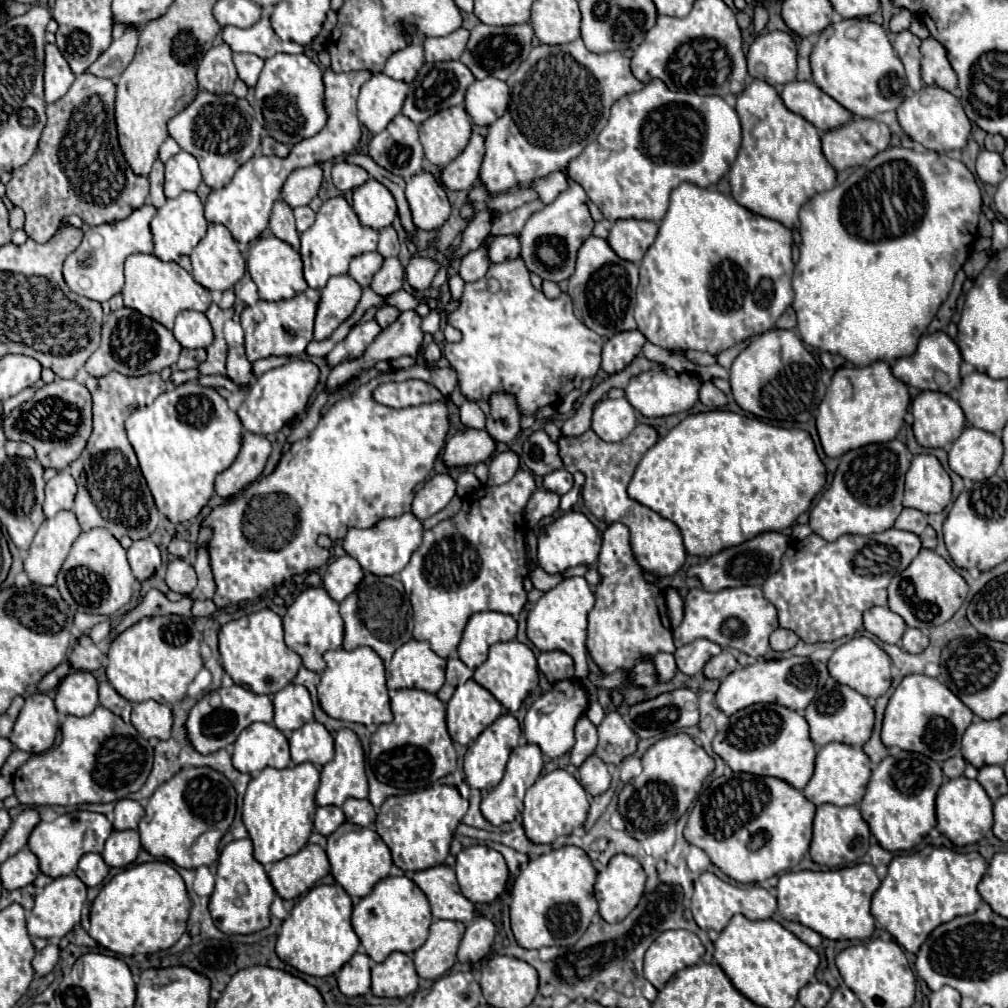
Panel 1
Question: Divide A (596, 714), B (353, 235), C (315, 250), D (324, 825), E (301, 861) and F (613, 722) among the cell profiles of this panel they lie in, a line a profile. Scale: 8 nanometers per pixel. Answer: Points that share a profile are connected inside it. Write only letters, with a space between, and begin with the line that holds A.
A
B C
D
E
F

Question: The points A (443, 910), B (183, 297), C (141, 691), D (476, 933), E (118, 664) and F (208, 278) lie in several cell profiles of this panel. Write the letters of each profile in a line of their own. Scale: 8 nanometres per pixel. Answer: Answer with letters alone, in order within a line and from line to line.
A
B
C E
D
F

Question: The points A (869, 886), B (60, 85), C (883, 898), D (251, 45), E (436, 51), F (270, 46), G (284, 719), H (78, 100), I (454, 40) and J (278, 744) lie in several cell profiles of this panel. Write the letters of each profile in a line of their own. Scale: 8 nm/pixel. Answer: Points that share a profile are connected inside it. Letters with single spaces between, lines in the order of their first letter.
A
B
C
D F
E I
G
H
J

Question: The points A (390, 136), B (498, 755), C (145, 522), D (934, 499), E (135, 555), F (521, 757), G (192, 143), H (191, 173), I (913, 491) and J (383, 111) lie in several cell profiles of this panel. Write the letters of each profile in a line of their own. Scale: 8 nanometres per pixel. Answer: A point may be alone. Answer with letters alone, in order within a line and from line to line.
A
B
C
D I
E
F
G
H
J

